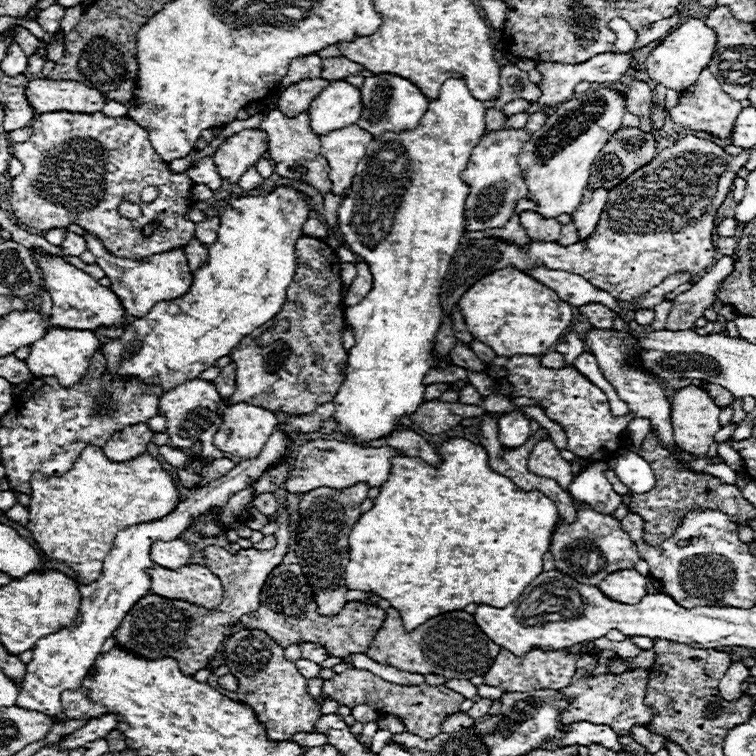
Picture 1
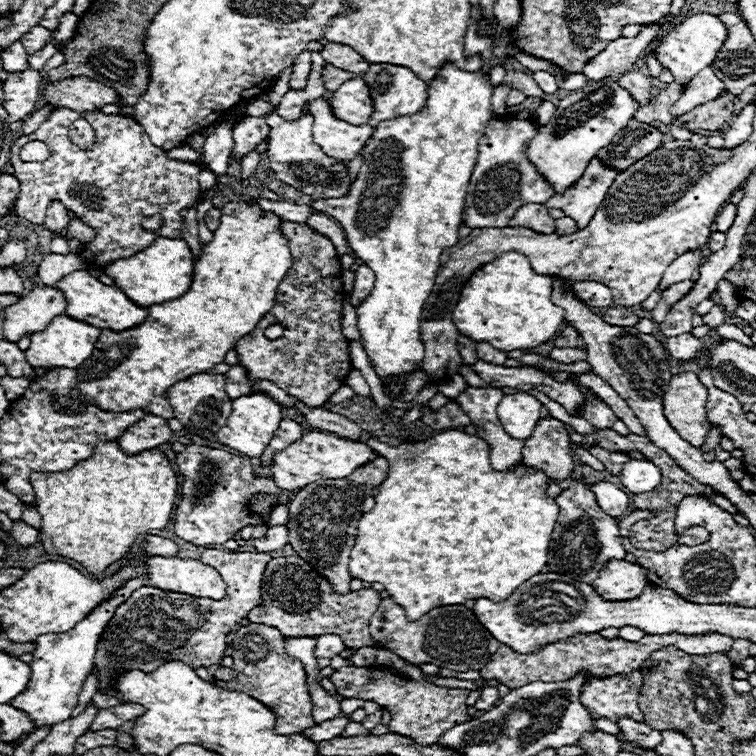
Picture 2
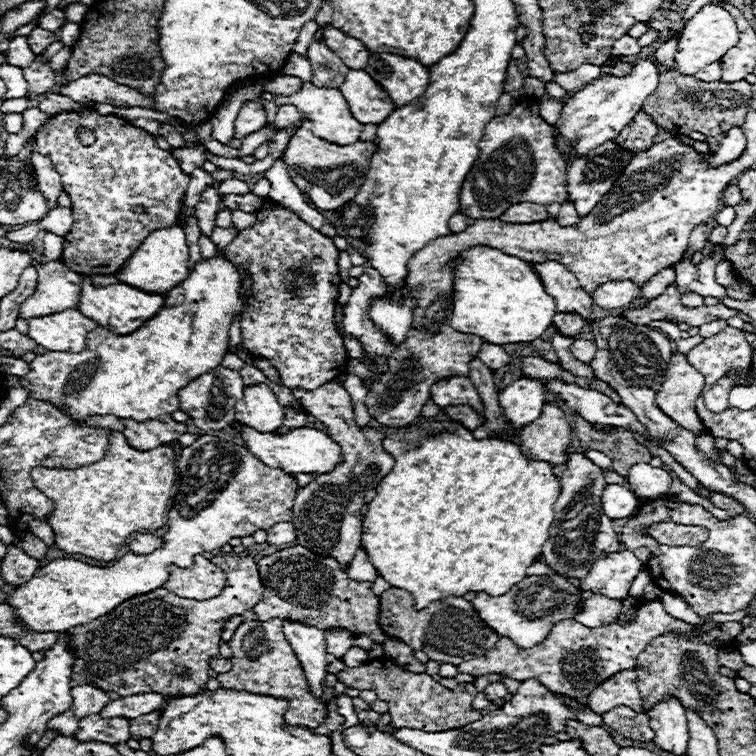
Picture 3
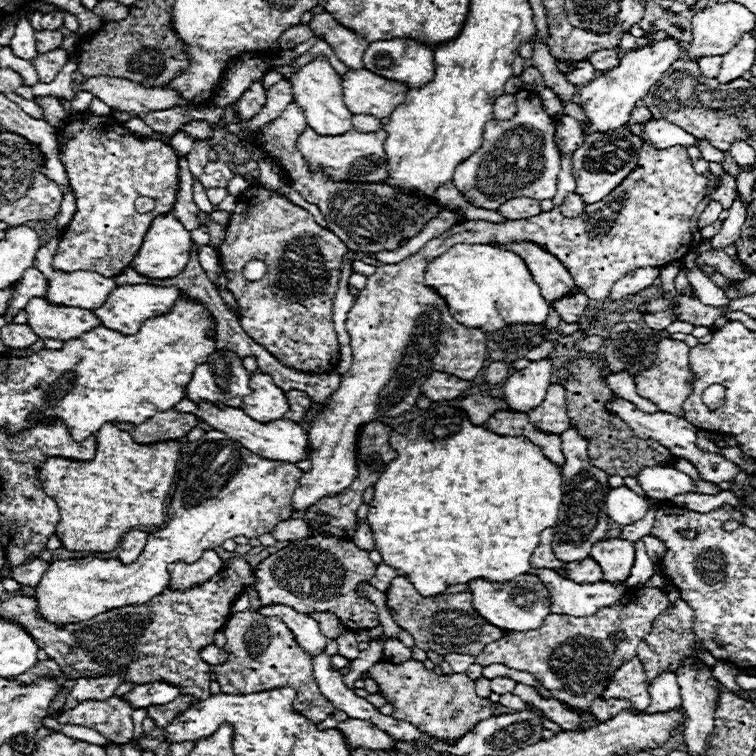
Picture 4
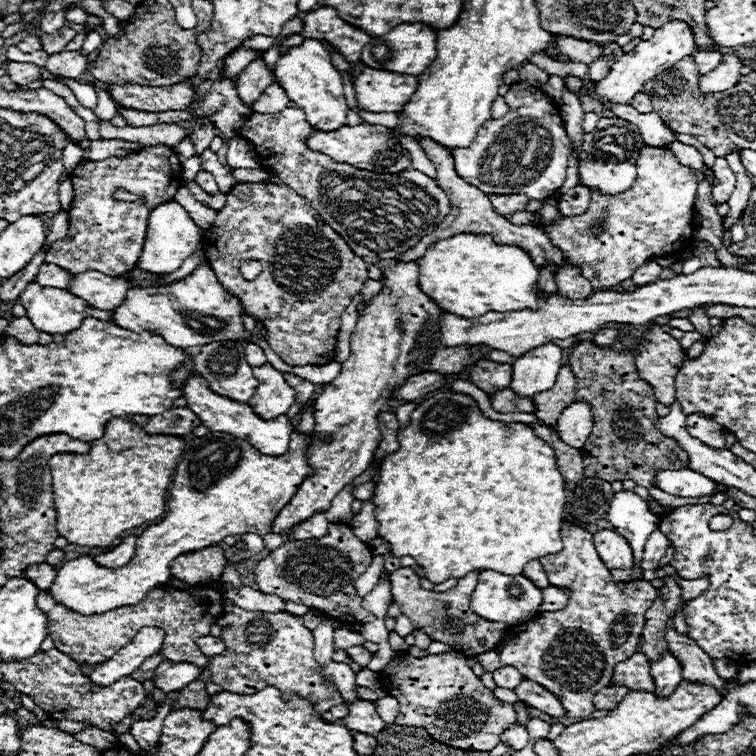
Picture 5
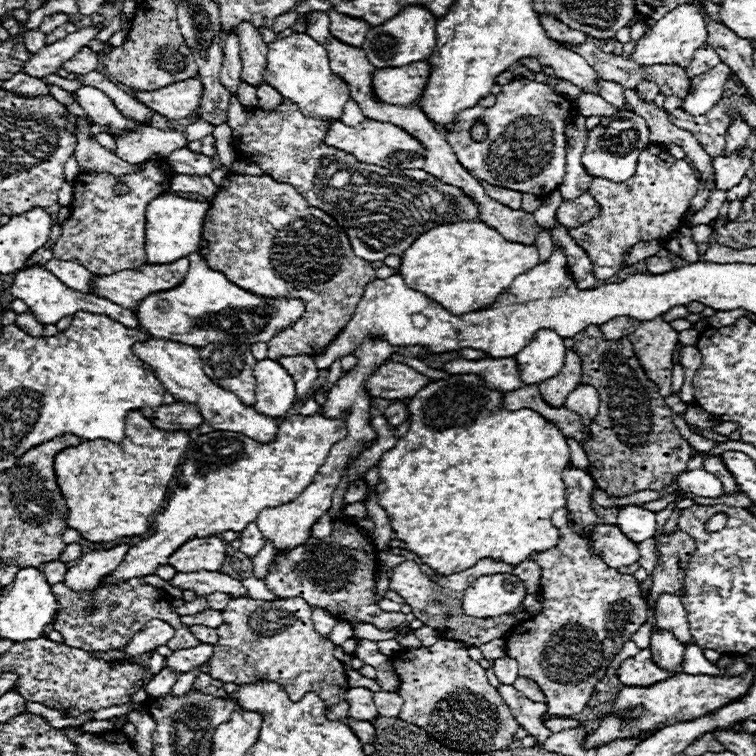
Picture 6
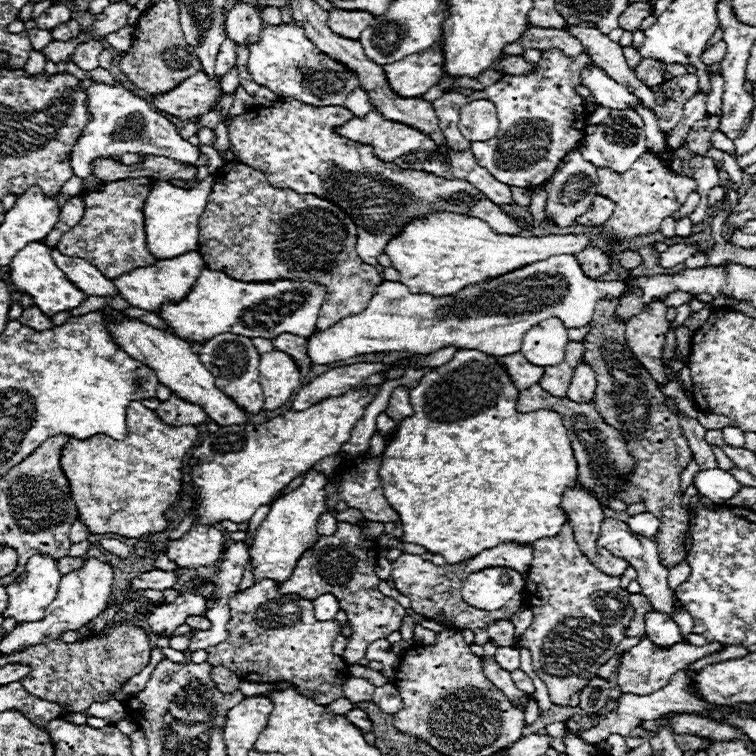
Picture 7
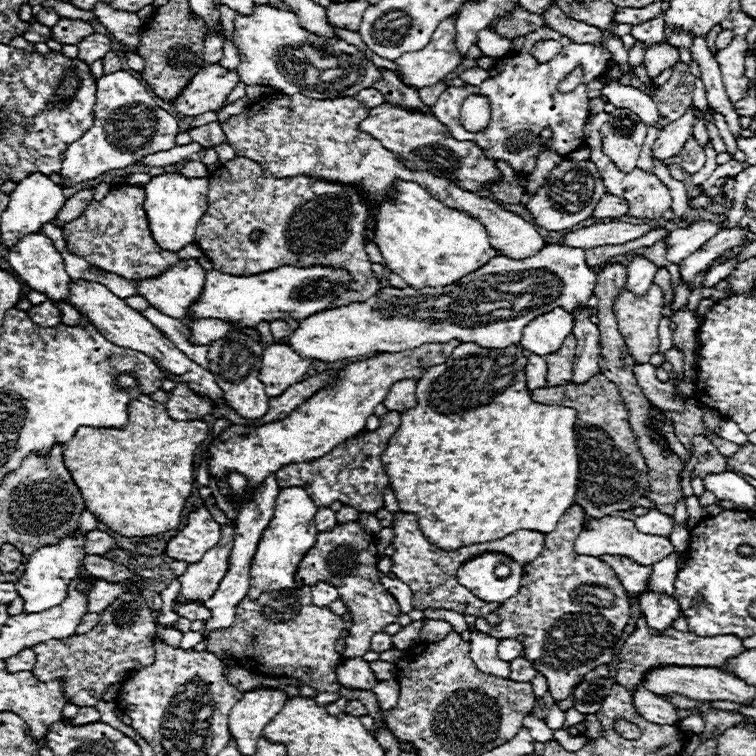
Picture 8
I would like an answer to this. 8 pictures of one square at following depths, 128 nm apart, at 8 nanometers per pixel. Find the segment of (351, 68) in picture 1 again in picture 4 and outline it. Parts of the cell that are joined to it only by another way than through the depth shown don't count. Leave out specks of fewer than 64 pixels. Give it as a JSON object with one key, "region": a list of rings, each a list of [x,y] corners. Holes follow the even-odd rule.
{"region":[[[328,12],[316,14],[310,22],[310,28],[316,36],[324,36],[324,40],[332,46],[334,54],[344,66],[354,68],[354,70],[364,68],[362,56],[368,48],[368,42],[362,36],[340,26]]]}

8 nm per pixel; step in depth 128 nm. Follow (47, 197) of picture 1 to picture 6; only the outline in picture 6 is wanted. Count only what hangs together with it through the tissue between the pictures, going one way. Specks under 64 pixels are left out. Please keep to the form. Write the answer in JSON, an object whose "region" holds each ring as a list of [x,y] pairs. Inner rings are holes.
{"region":[[[148,160],[142,164],[140,172],[126,174],[120,178],[130,186],[128,196],[116,196],[114,184],[116,176],[100,172],[88,174],[80,172],[74,180],[74,198],[70,204],[70,218],[62,228],[62,236],[52,248],[52,256],[58,260],[78,262],[94,274],[114,274],[122,270],[134,270],[146,264],[144,254],[144,226],[146,226],[146,206],[160,194],[166,194],[170,188],[170,178],[164,170],[162,160]]]}

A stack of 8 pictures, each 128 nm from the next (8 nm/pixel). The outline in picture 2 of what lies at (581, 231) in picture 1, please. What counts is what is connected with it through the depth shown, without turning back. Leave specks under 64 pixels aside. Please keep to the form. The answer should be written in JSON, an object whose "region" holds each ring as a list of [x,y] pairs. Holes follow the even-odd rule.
{"region":[[[596,158],[588,164],[582,180],[578,180],[566,194],[554,196],[544,202],[544,208],[560,208],[566,216],[570,216],[578,228],[586,228],[600,208],[610,184],[614,182],[616,172],[602,166]]]}

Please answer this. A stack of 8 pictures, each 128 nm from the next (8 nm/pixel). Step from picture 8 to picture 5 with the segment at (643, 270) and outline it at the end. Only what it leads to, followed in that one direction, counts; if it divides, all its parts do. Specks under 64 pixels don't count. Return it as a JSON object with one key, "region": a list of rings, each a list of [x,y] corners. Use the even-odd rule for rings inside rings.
{"region":[[[602,328],[602,330],[598,330],[596,334],[594,334],[594,342],[598,344],[598,346],[610,346],[610,344],[614,344],[616,342],[616,338],[618,338],[618,330],[612,330],[612,328]]]}

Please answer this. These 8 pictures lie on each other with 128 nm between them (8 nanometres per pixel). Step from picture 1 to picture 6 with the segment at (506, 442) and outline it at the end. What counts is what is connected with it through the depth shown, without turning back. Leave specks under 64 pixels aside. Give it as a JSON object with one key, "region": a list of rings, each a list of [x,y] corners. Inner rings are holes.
{"region":[[[552,330],[536,332],[532,342],[514,356],[520,370],[520,380],[528,386],[554,378],[564,364],[564,354],[564,338]]]}

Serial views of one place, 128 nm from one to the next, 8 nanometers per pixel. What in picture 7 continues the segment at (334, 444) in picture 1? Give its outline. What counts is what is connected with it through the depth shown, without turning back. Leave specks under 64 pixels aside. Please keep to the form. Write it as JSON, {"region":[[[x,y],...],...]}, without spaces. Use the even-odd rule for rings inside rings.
{"region":[[[104,308],[104,312],[114,316],[114,326],[110,326],[110,330],[116,336],[116,342],[134,360],[148,364],[148,368],[152,368],[156,372],[160,384],[170,388],[176,396],[180,396],[184,400],[192,400],[192,404],[200,404],[204,408],[204,412],[210,416],[210,420],[216,422],[218,426],[234,426],[234,424],[248,422],[246,412],[228,394],[224,394],[220,388],[214,386],[214,376],[204,368],[204,364],[192,352],[188,342],[180,340],[178,336],[174,336],[168,330],[158,330],[158,328],[152,328],[152,326],[136,322],[136,320],[124,320],[118,310]]]}

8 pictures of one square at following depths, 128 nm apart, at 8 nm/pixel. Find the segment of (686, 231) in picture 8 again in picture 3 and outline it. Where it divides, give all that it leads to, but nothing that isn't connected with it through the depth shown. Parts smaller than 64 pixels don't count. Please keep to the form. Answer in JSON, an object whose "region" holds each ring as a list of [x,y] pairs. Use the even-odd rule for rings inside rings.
{"region":[[[606,282],[594,290],[592,300],[596,306],[612,310],[628,306],[634,296],[638,296],[638,288],[632,282]]]}

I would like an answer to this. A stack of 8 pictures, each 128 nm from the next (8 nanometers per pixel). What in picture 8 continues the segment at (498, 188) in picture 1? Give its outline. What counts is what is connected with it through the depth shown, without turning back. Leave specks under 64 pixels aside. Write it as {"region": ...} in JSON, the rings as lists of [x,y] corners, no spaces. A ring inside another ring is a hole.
{"region":[[[540,28],[540,32],[532,32],[532,34],[528,34],[528,38],[526,38],[526,40],[524,40],[524,48],[522,48],[522,50],[520,50],[520,52],[518,52],[518,54],[514,54],[514,56],[512,56],[512,60],[506,60],[506,62],[500,62],[500,64],[496,64],[496,66],[494,66],[494,68],[490,68],[490,78],[488,78],[488,80],[484,80],[484,82],[482,82],[482,84],[480,84],[480,86],[466,86],[466,88],[456,88],[456,86],[450,86],[450,88],[446,88],[446,90],[444,90],[444,92],[442,92],[442,94],[440,94],[440,96],[438,96],[438,100],[436,100],[436,104],[434,104],[434,106],[432,106],[432,112],[434,112],[434,116],[436,116],[436,118],[438,118],[438,120],[442,120],[442,124],[444,124],[444,126],[446,126],[446,128],[448,128],[448,132],[450,132],[450,134],[452,134],[452,136],[454,136],[454,138],[456,138],[456,140],[460,140],[460,142],[462,142],[462,140],[468,140],[468,142],[476,142],[476,144],[478,144],[478,146],[480,146],[480,148],[482,148],[482,150],[484,150],[484,154],[486,154],[486,156],[488,156],[488,158],[490,158],[490,160],[494,160],[494,162],[496,162],[496,160],[504,160],[504,162],[508,162],[508,164],[510,164],[510,168],[512,168],[512,170],[514,170],[514,174],[516,174],[516,176],[522,176],[522,178],[526,178],[526,176],[528,176],[528,174],[532,174],[532,172],[534,172],[534,162],[536,162],[536,156],[538,156],[538,152],[540,152],[540,150],[542,150],[542,148],[544,148],[544,146],[546,146],[546,148],[552,148],[552,150],[554,150],[554,152],[556,152],[556,154],[560,154],[560,156],[566,156],[566,154],[570,154],[570,152],[574,152],[574,150],[578,150],[578,148],[580,148],[580,146],[582,146],[582,144],[584,144],[584,136],[582,136],[582,134],[584,134],[584,132],[582,132],[582,130],[584,130],[584,124],[586,124],[586,122],[588,122],[588,116],[590,116],[590,112],[588,112],[588,102],[590,102],[590,98],[588,98],[588,94],[586,94],[586,82],[588,82],[588,80],[592,80],[592,78],[598,78],[598,76],[602,76],[602,72],[604,72],[604,70],[606,70],[606,66],[608,66],[608,60],[610,60],[610,58],[612,58],[612,54],[610,54],[610,52],[608,52],[608,50],[602,50],[602,48],[598,48],[598,46],[590,46],[590,44],[574,44],[574,42],[572,42],[572,40],[568,40],[568,38],[566,38],[566,36],[560,36],[560,34],[558,34],[558,32],[556,32],[556,30],[552,30],[552,28]],[[540,40],[558,40],[558,42],[560,42],[560,44],[562,44],[562,50],[560,50],[560,52],[558,52],[558,54],[556,54],[556,56],[554,56],[554,58],[552,58],[552,60],[548,60],[548,62],[538,62],[538,60],[536,60],[536,58],[534,58],[534,56],[532,56],[532,54],[530,54],[530,48],[532,48],[532,46],[534,46],[534,44],[536,44],[536,42],[540,42]],[[576,68],[582,68],[582,70],[584,70],[584,82],[582,82],[582,84],[580,84],[580,86],[576,86],[576,88],[574,88],[574,90],[572,90],[572,92],[566,92],[566,94],[564,94],[564,92],[558,92],[558,84],[560,84],[560,82],[562,82],[562,80],[564,80],[564,78],[566,78],[566,76],[568,76],[568,74],[570,74],[570,72],[572,72],[572,70],[576,70]],[[472,94],[480,94],[480,96],[486,96],[486,98],[488,98],[488,100],[490,100],[490,106],[492,106],[492,122],[490,122],[490,126],[488,126],[488,130],[486,130],[486,132],[480,132],[480,134],[472,134],[472,132],[466,132],[466,130],[464,130],[464,128],[462,128],[462,124],[460,124],[460,120],[458,120],[458,118],[460,118],[460,106],[462,106],[462,102],[464,102],[464,100],[466,100],[466,98],[468,98],[468,96],[472,96]],[[544,128],[550,128],[550,130],[552,130],[552,138],[550,138],[550,140],[548,140],[548,142],[546,142],[546,144],[544,144],[544,146],[542,146],[542,144],[540,144],[540,140],[538,140],[538,138],[540,138],[540,132],[542,132],[542,130],[544,130]]]}

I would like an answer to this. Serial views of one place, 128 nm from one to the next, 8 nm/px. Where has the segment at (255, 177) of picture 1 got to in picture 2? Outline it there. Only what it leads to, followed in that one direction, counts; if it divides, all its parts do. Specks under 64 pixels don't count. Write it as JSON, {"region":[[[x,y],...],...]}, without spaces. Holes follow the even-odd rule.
{"region":[[[250,152],[248,156],[244,156],[244,162],[242,162],[242,178],[244,180],[250,180],[254,174],[256,174],[256,170],[258,170],[258,160],[260,160],[260,156],[258,156],[258,152]]]}

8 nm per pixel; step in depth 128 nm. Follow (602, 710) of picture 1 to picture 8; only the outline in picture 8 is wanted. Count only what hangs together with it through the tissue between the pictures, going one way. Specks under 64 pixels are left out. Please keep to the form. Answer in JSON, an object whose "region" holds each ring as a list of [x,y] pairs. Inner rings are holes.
{"region":[[[640,618],[636,624],[634,634],[630,634],[620,648],[618,654],[618,672],[616,672],[616,684],[624,686],[626,690],[634,692],[638,686],[642,686],[644,676],[650,668],[662,668],[662,666],[720,666],[724,660],[738,656],[744,652],[742,640],[738,636],[714,636],[714,638],[700,638],[696,634],[684,634],[674,628],[670,628],[664,634],[656,634],[648,630],[646,622]]]}

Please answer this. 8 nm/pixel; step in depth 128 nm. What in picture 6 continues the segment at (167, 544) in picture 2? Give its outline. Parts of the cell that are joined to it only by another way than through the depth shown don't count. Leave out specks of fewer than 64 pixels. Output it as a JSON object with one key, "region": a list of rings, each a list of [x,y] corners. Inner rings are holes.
{"region":[[[120,544],[110,550],[94,550],[90,554],[84,554],[82,560],[66,572],[64,584],[72,590],[96,590],[102,576],[108,576],[112,570],[118,568],[128,548],[128,544]]]}

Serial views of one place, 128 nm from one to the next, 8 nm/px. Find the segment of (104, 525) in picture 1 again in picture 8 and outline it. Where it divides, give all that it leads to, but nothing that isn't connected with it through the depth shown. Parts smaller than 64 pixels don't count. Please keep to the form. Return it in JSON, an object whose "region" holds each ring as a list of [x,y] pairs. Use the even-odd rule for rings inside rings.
{"region":[[[138,396],[128,404],[128,424],[122,430],[114,428],[80,428],[76,436],[62,444],[66,468],[70,470],[74,484],[80,486],[80,494],[88,512],[92,512],[112,532],[134,536],[156,536],[176,528],[182,522],[182,510],[186,498],[194,488],[194,450],[208,438],[208,424],[202,420],[176,422],[168,418],[164,404],[152,402],[148,396]]]}

